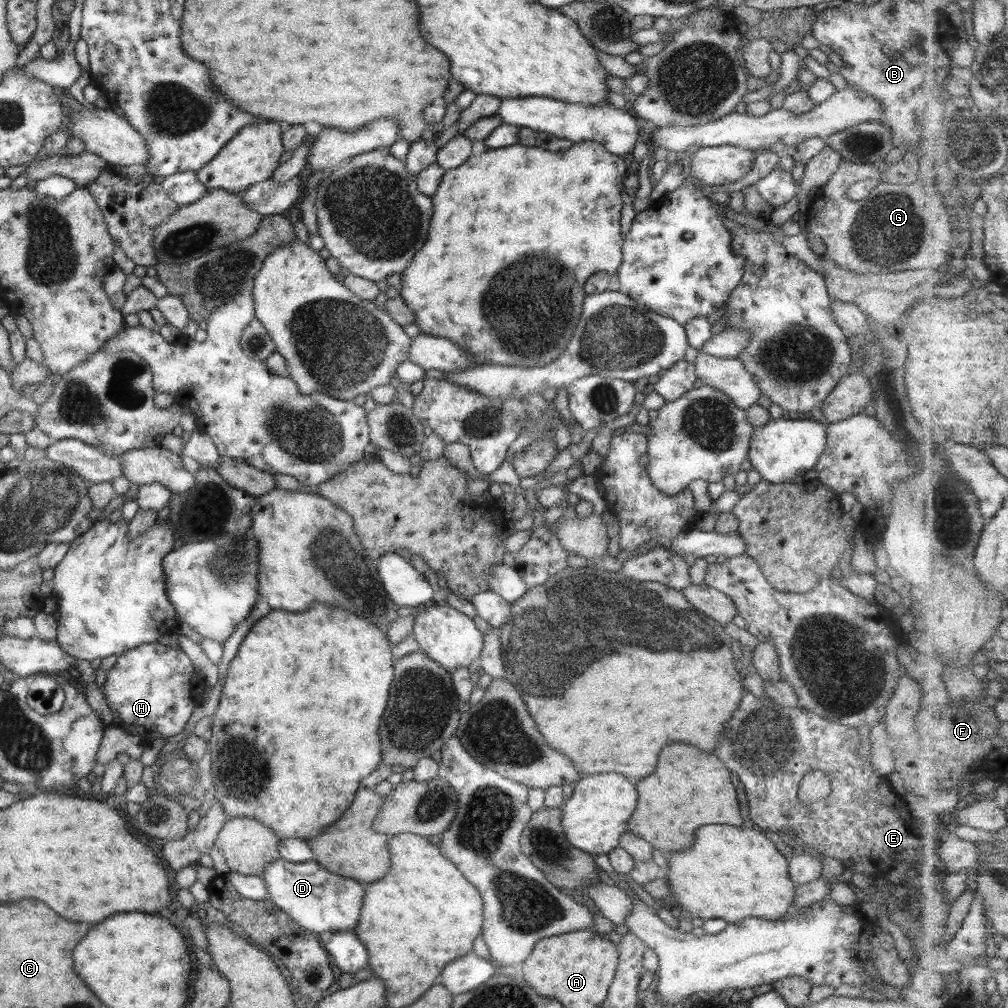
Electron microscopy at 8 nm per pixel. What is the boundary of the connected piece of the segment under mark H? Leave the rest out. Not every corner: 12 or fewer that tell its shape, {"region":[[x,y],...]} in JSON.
{"region":[[181,649],[120,654],[101,690],[143,740],[183,730],[203,702]]}

